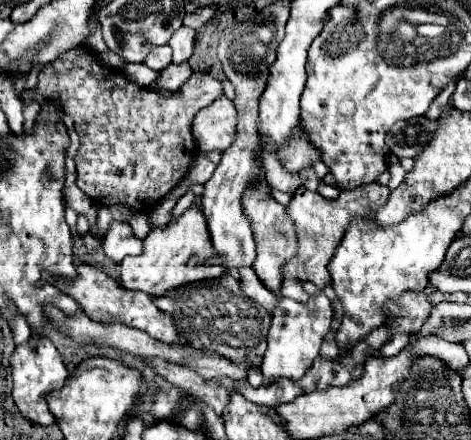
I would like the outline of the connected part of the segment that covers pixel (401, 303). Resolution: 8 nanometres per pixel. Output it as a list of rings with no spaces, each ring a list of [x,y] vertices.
[[[424,289],[424,291],[404,291],[400,297],[398,297],[398,301],[390,301],[390,303],[386,303],[386,315],[388,315],[388,327],[390,327],[390,337],[386,339],[386,341],[390,341],[396,333],[416,333],[418,332],[424,321],[426,321],[430,315],[430,311],[432,311],[432,303],[428,301],[428,293],[430,293],[432,289]]]

